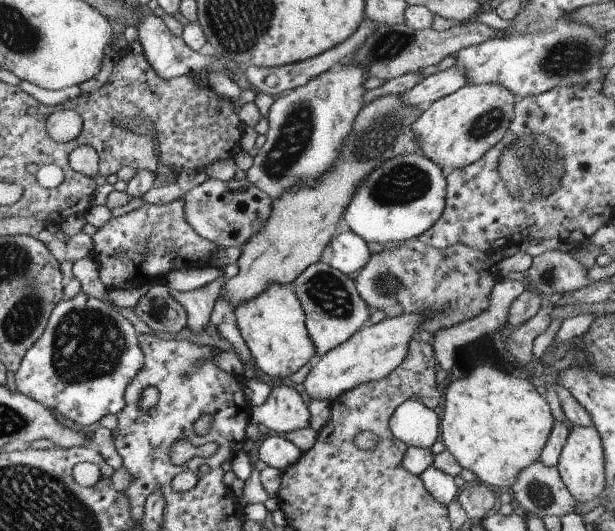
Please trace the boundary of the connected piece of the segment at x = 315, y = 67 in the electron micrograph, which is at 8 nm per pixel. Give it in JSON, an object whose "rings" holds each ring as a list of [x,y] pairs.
{"rings":[[[363,16],[363,20],[359,22],[359,26],[357,26],[357,30],[349,36],[349,38],[345,38],[343,42],[336,44],[335,46],[329,48],[325,52],[314,56],[313,58],[308,58],[299,62],[289,63],[277,67],[256,67],[250,66],[247,70],[246,75],[247,79],[250,82],[250,86],[253,86],[254,90],[263,93],[269,94],[269,96],[273,96],[279,94],[280,92],[285,92],[285,90],[291,90],[291,88],[297,88],[297,86],[303,86],[305,82],[309,82],[311,78],[317,77],[323,71],[327,71],[329,68],[334,67],[337,63],[343,61],[349,54],[353,54],[363,42],[365,42],[365,38],[375,30],[374,25],[371,28],[371,23],[373,20],[369,20]]]}

